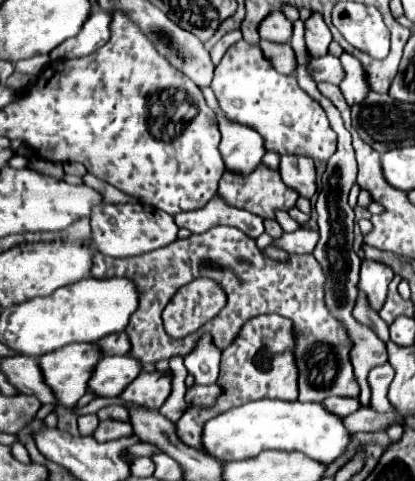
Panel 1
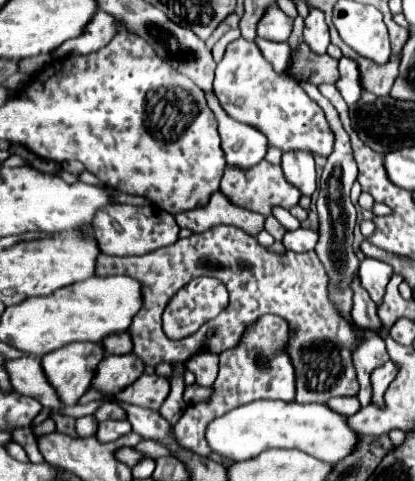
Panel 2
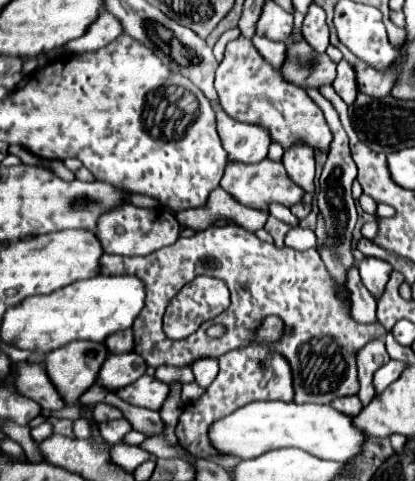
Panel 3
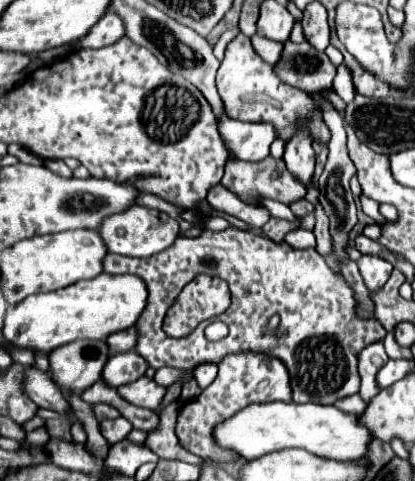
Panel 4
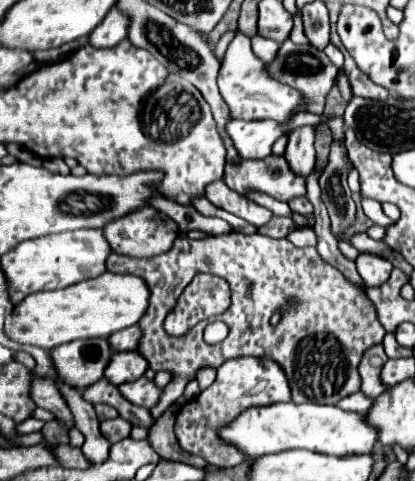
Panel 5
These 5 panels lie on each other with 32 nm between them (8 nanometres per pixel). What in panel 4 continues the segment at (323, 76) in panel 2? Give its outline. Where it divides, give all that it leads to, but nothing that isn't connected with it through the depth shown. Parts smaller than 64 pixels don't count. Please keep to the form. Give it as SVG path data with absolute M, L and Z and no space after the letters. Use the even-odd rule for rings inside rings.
M286 40L282 56L278 64L274 64L274 72L284 80L284 84L300 88L308 96L324 96L322 92L332 88L336 66L324 52L318 52L308 42L294 44Z

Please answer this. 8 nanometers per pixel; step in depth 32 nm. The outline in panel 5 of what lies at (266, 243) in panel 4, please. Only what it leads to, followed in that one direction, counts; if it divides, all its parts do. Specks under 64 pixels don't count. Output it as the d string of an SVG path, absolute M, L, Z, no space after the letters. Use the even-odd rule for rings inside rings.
M230 232L230 234L222 234L222 236L212 234L212 236L202 238L202 240L178 236L174 246L160 256L130 258L130 256L122 256L122 254L110 254L106 266L110 272L116 272L116 274L140 276L142 280L146 280L146 284L152 292L148 312L138 322L142 328L142 340L140 340L138 350L150 362L150 368L154 372L166 370L172 374L172 380L162 388L160 404L150 408L154 420L158 420L162 416L162 412L182 396L186 384L196 378L196 372L200 368L218 368L220 364L224 364L224 360L232 360L232 358L240 358L240 356L256 356L256 358L264 356L264 358L276 360L276 364L280 364L284 368L284 374L288 376L288 384L292 390L292 402L296 402L296 404L302 404L302 402L338 404L342 398L360 390L358 364L362 360L362 354L368 348L380 344L384 334L386 334L384 326L378 322L374 304L366 298L364 290L358 284L346 280L340 270L326 264L320 258L316 248L296 248L286 238L276 240L270 236L260 236L260 234L246 236L240 232ZM198 272L208 272L208 274L224 278L232 290L230 308L214 318L214 320L224 322L230 330L228 336L218 344L206 344L204 342L202 334L204 334L206 324L194 326L184 336L168 336L164 332L164 318L174 308L174 302L176 302L174 298L181 295L184 288L194 278L194 274L198 274ZM288 298L296 298L298 308L290 310L286 314L286 318L280 320L278 326L272 326L270 316L272 316L274 308L280 304L288 304Z

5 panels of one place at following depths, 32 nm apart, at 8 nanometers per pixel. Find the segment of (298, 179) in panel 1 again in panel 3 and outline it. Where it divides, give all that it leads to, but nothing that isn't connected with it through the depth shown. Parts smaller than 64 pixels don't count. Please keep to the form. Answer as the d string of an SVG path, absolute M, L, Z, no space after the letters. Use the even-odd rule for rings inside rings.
M294 144L284 152L282 164L288 176L306 192L314 190L314 150L304 144Z

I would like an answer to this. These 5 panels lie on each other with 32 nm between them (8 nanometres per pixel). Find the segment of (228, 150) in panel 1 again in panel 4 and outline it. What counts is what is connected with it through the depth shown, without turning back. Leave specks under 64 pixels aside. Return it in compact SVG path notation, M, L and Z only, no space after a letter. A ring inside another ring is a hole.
M222 116L220 134L226 148L238 160L258 162L270 154L270 144L276 140L276 128L268 122L242 122Z

